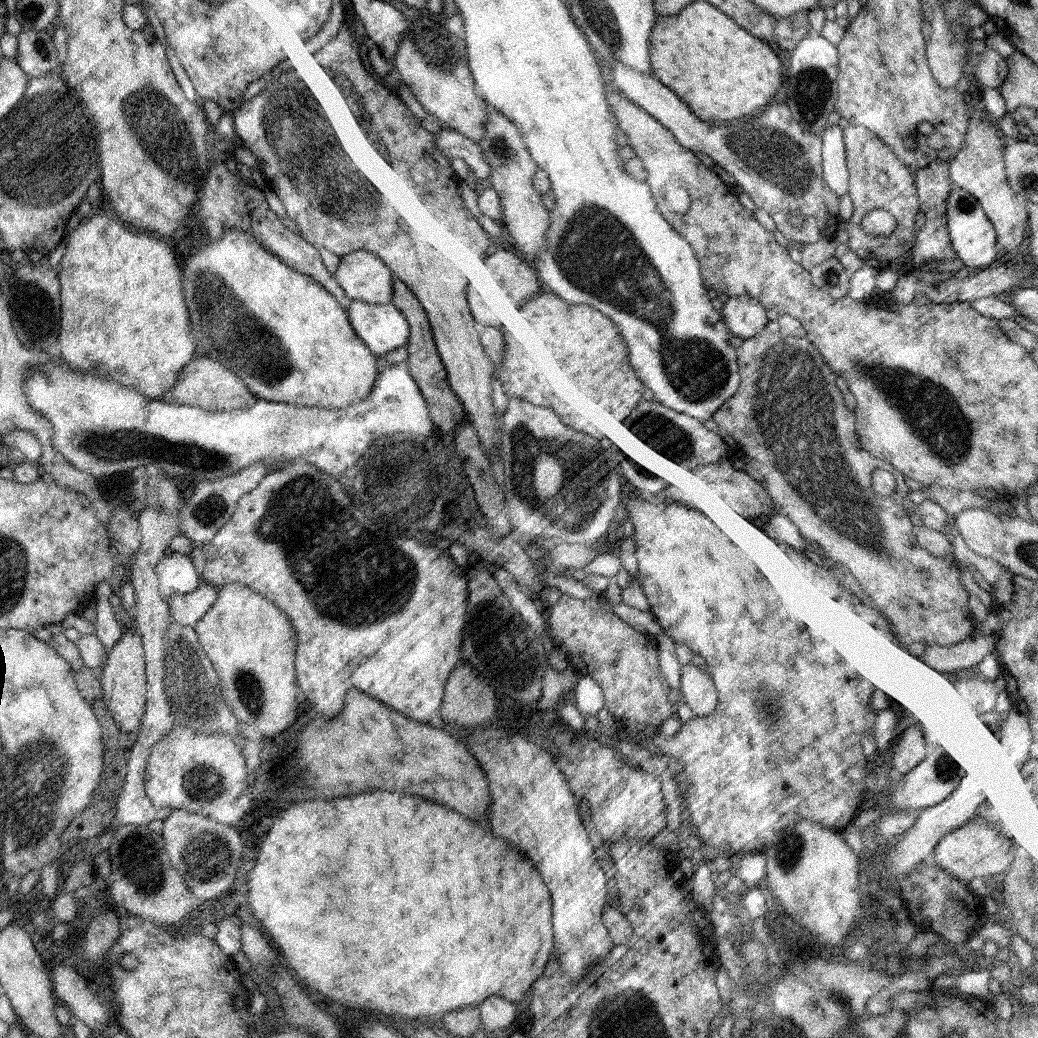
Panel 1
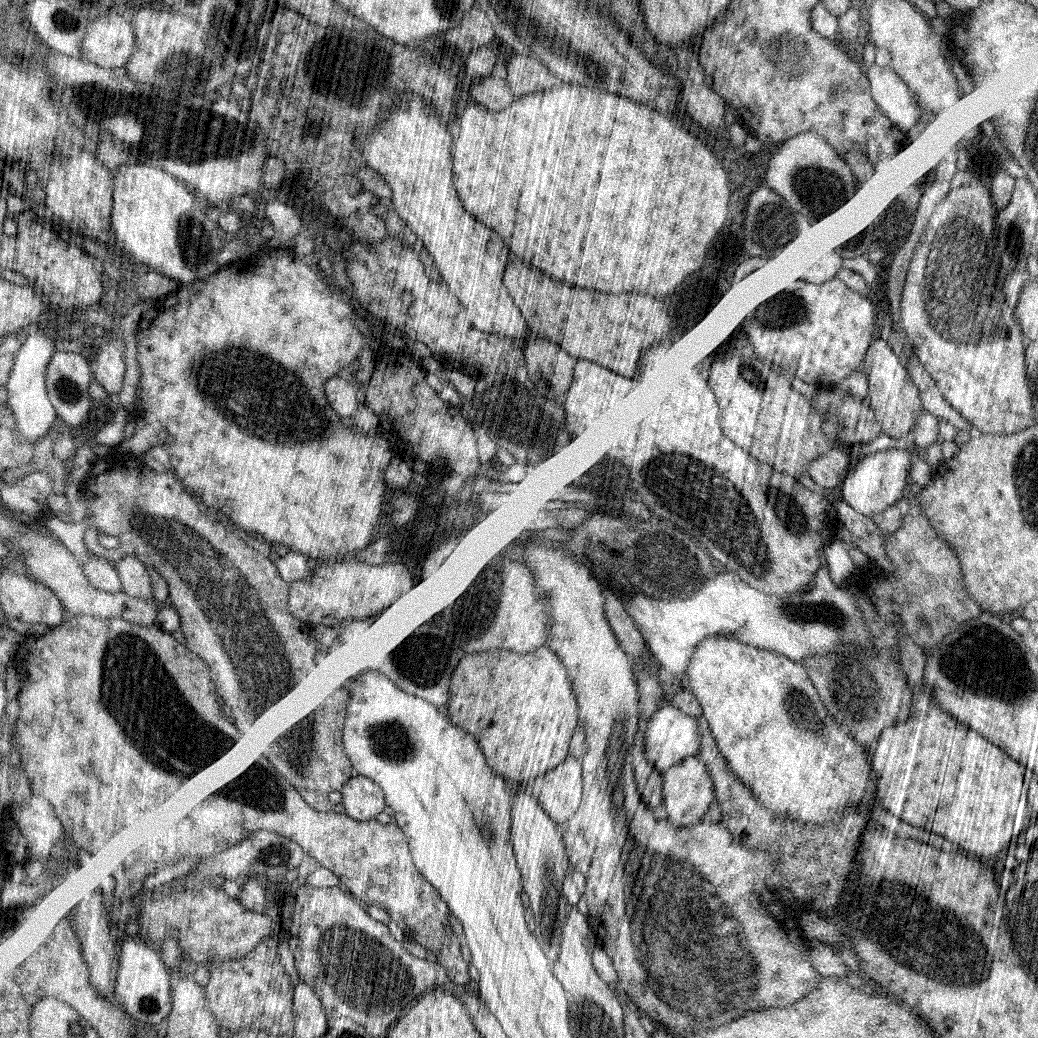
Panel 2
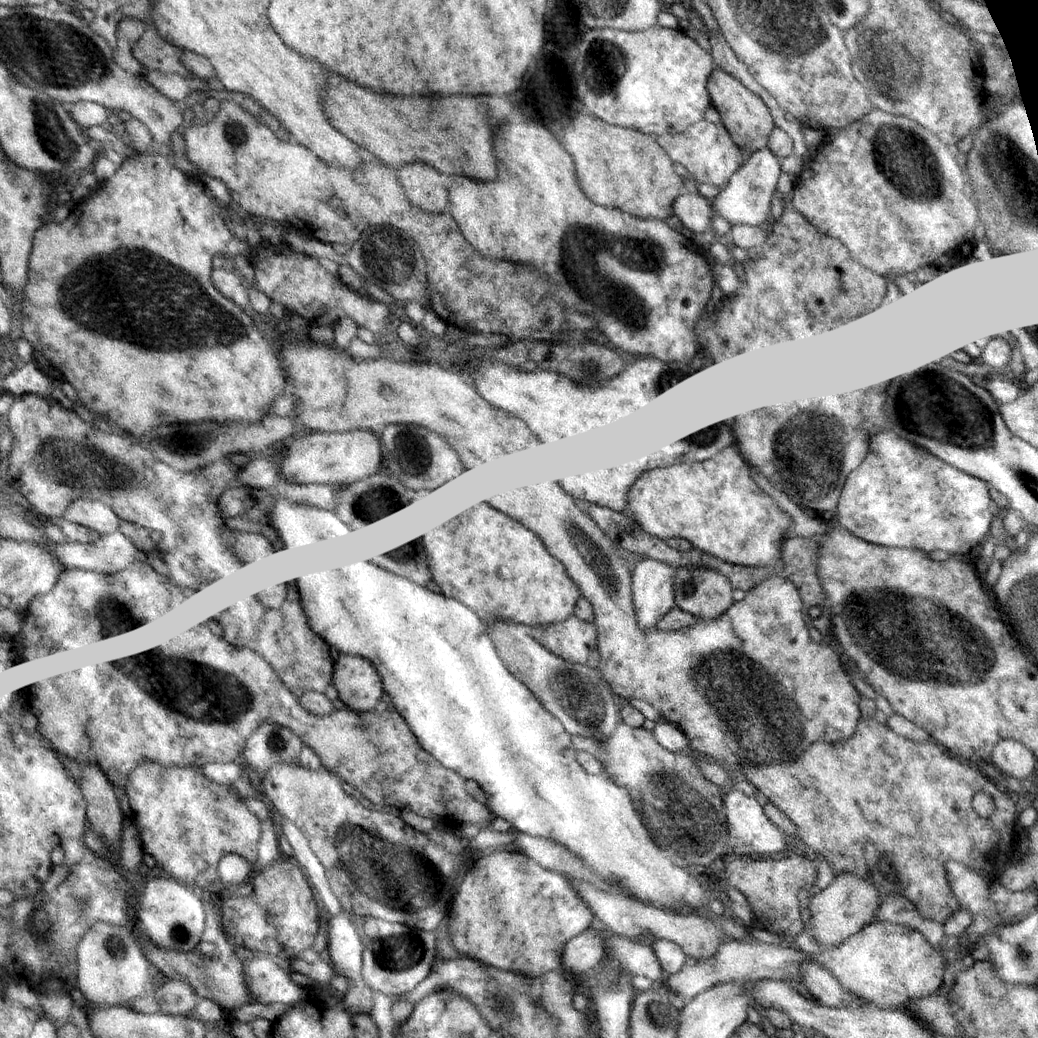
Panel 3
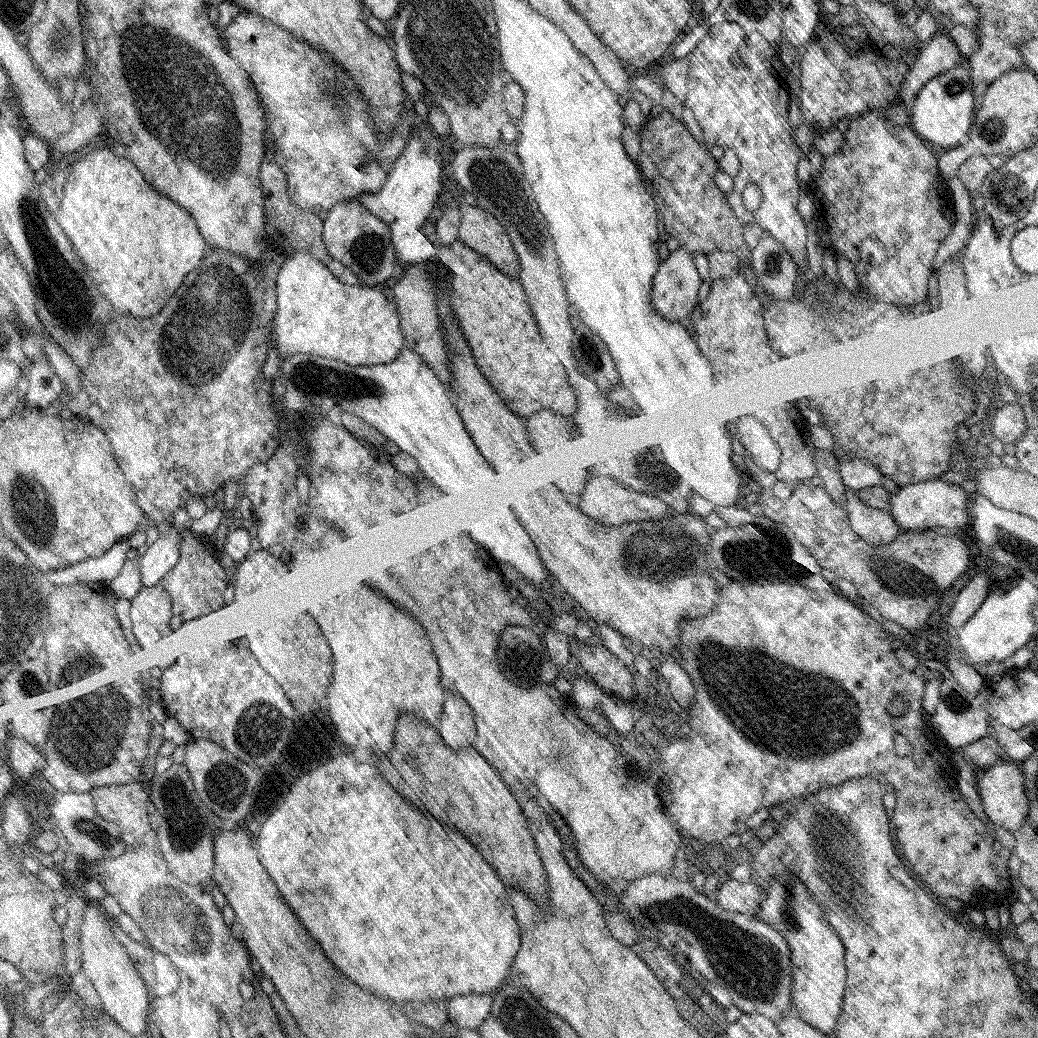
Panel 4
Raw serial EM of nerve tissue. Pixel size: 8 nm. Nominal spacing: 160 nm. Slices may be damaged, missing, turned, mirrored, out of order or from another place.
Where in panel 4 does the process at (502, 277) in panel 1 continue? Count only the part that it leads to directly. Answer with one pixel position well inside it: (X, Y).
(480, 229)

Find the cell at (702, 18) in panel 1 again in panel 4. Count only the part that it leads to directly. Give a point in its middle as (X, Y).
(635, 3)

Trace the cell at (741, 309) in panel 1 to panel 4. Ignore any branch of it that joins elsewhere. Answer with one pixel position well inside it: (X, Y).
(676, 287)

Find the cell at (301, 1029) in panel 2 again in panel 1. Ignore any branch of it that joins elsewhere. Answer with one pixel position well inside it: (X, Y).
(835, 171)

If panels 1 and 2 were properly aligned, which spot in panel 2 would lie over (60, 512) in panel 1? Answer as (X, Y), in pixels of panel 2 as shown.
(990, 576)

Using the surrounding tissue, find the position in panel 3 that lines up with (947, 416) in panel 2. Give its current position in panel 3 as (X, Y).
(805, 124)

